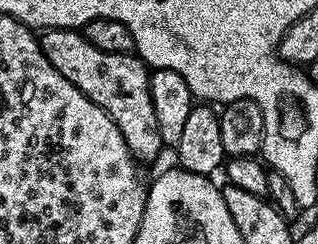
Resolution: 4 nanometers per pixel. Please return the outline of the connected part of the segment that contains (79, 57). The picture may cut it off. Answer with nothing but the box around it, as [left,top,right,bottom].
[39,28,164,162]

